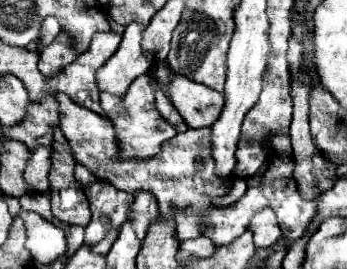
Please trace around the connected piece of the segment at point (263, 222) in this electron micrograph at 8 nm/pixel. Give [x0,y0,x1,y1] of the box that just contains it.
[250,208,282,248]

